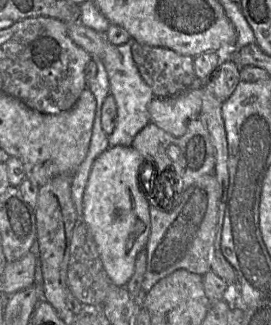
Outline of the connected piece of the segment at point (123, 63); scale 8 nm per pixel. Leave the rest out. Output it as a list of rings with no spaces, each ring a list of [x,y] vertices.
[[[104,37],[102,62],[108,75],[110,94],[117,106],[117,121],[113,132],[108,136],[109,147],[131,146],[135,136],[150,122],[149,104],[154,98],[151,88],[142,79],[132,56],[132,42],[114,45]]]

